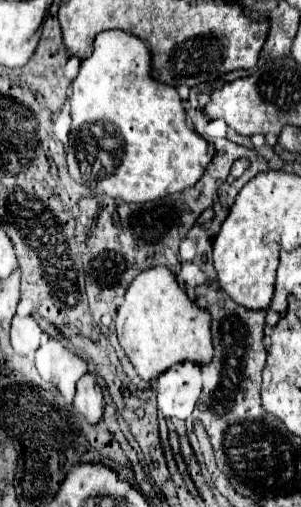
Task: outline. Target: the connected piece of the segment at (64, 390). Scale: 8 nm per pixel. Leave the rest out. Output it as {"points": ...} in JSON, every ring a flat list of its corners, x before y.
{"points":[[48,337,36,351,36,367,40,375,54,381,62,397,70,405,76,391,76,381,86,373,88,365,82,357,66,349,58,339]]}

